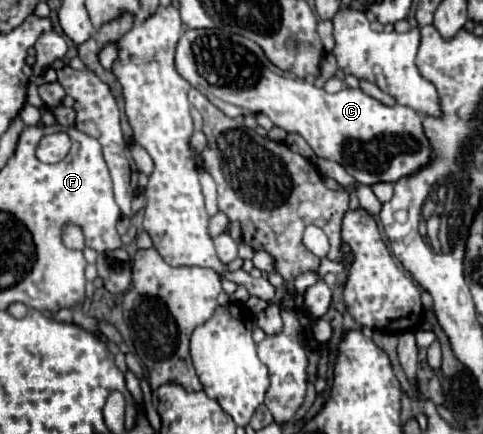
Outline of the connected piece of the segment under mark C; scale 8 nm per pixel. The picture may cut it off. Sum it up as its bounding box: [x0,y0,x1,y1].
[175,29,431,185]

